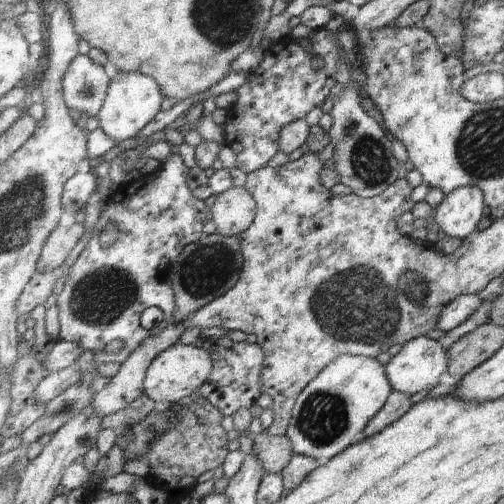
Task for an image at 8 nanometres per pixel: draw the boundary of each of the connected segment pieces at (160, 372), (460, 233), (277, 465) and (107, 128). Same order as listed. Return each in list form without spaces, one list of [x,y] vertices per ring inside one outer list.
[[[177,343],[162,352],[149,366],[144,380],[144,392],[154,401],[177,405],[199,393],[200,388],[212,376],[214,365],[212,354],[207,348]]]
[[[467,185],[445,195],[436,208],[435,221],[445,234],[463,240],[477,231],[485,205],[484,191]]]
[[[267,432],[256,435],[252,440],[266,474],[282,473],[295,455],[287,435],[271,435]]]
[[[130,70],[129,73],[119,71],[109,85],[104,108],[97,116],[98,124],[111,138],[119,140],[118,143],[132,140],[139,130],[143,130],[151,120],[156,119],[161,112],[163,97],[159,83],[152,76],[135,70]]]

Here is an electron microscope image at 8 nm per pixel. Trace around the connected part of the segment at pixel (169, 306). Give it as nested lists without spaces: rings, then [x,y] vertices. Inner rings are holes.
[[[175,151],[161,164],[153,176],[145,176],[131,180],[128,184],[117,187],[105,204],[102,217],[95,223],[92,236],[82,252],[76,258],[68,271],[63,290],[57,297],[57,309],[60,321],[59,339],[81,343],[86,351],[93,351],[95,360],[100,364],[103,362],[119,362],[123,365],[129,356],[99,356],[105,346],[115,342],[117,338],[125,346],[135,351],[146,338],[151,338],[160,333],[168,324],[174,322],[176,312],[176,294],[172,287],[172,275],[169,274],[171,266],[181,251],[191,243],[201,240],[205,234],[203,226],[207,221],[207,214],[211,208],[199,198],[193,196],[191,188],[187,186],[187,174],[189,168],[185,166],[183,158]],[[109,223],[113,223],[119,229],[119,238],[109,247],[103,248],[99,242],[98,233]],[[159,307],[164,313],[164,318],[157,328],[145,329],[141,326],[141,314],[143,310]]]

